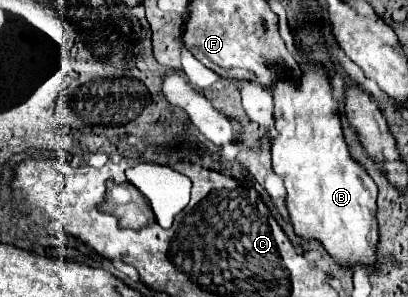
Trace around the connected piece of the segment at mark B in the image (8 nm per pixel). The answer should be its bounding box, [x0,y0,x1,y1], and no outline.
[272,63,378,271]

